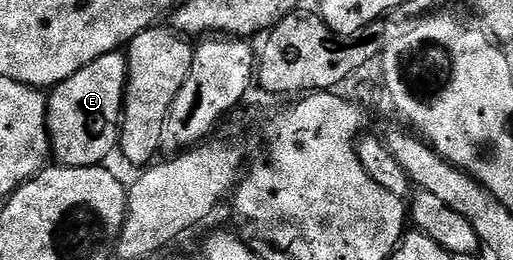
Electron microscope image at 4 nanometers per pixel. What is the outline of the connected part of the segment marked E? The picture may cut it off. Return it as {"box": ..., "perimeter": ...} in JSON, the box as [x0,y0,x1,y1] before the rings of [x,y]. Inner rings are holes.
{"box":[47,52,128,169],"perimeter":[[[123,52],[107,53],[82,67],[70,79],[47,94],[48,143],[50,153],[65,169],[91,169],[99,166],[120,139],[124,108],[124,88],[128,82],[128,58]]]}

